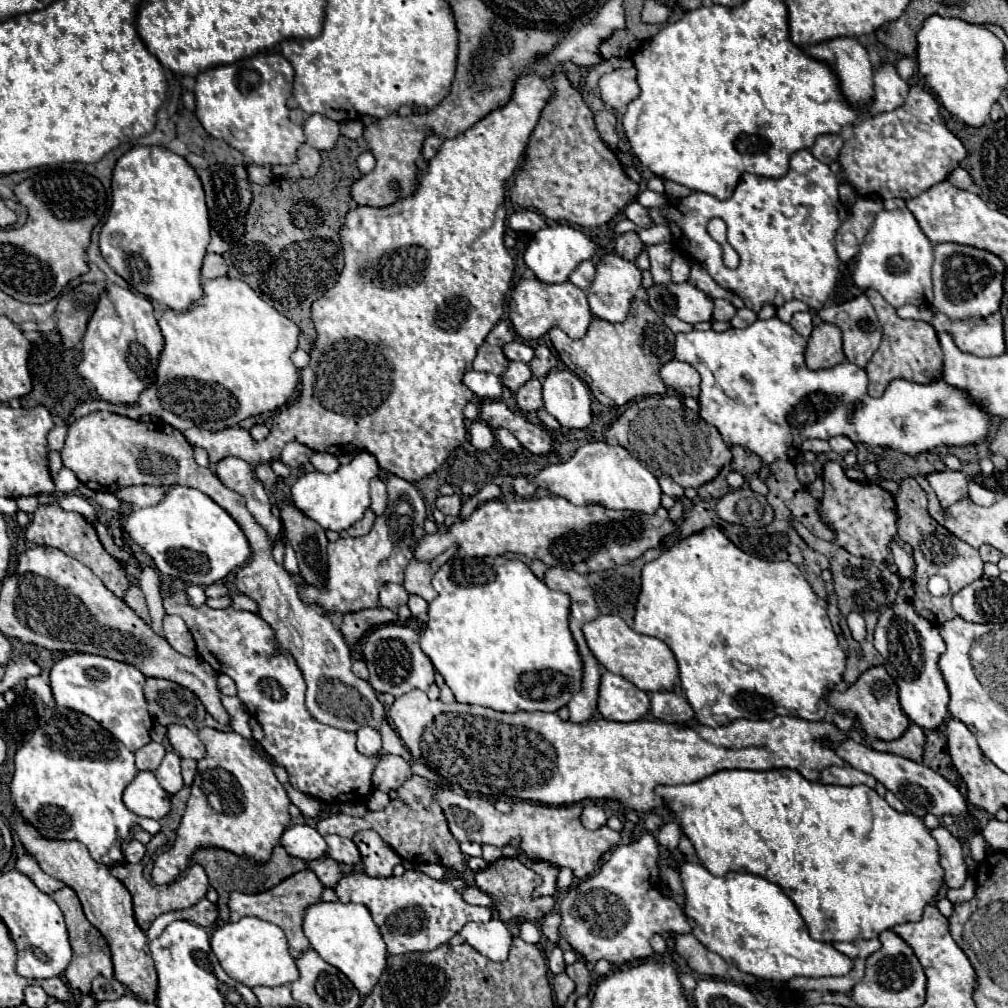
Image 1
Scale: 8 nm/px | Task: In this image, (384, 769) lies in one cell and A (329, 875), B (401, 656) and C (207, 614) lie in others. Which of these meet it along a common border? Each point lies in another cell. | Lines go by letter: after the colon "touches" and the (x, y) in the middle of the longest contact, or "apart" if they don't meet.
A: apart
B: apart
C: touches (372, 771)

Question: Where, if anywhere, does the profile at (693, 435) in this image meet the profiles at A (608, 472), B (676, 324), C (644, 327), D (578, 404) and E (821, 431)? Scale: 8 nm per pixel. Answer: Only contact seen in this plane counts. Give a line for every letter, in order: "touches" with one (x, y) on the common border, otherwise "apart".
A: touches (631, 455)
B: apart
C: touches (648, 395)
D: apart
E: touches (715, 427)

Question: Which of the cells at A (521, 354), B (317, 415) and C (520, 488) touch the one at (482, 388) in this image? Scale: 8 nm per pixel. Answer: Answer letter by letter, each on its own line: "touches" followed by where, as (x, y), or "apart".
A: apart
B: touches (466, 385)
C: apart

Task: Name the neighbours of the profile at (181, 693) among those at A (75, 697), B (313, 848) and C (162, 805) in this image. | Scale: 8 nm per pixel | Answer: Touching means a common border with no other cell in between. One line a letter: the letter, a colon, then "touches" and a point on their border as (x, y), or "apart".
A: touches (146, 700)
B: apart
C: apart

